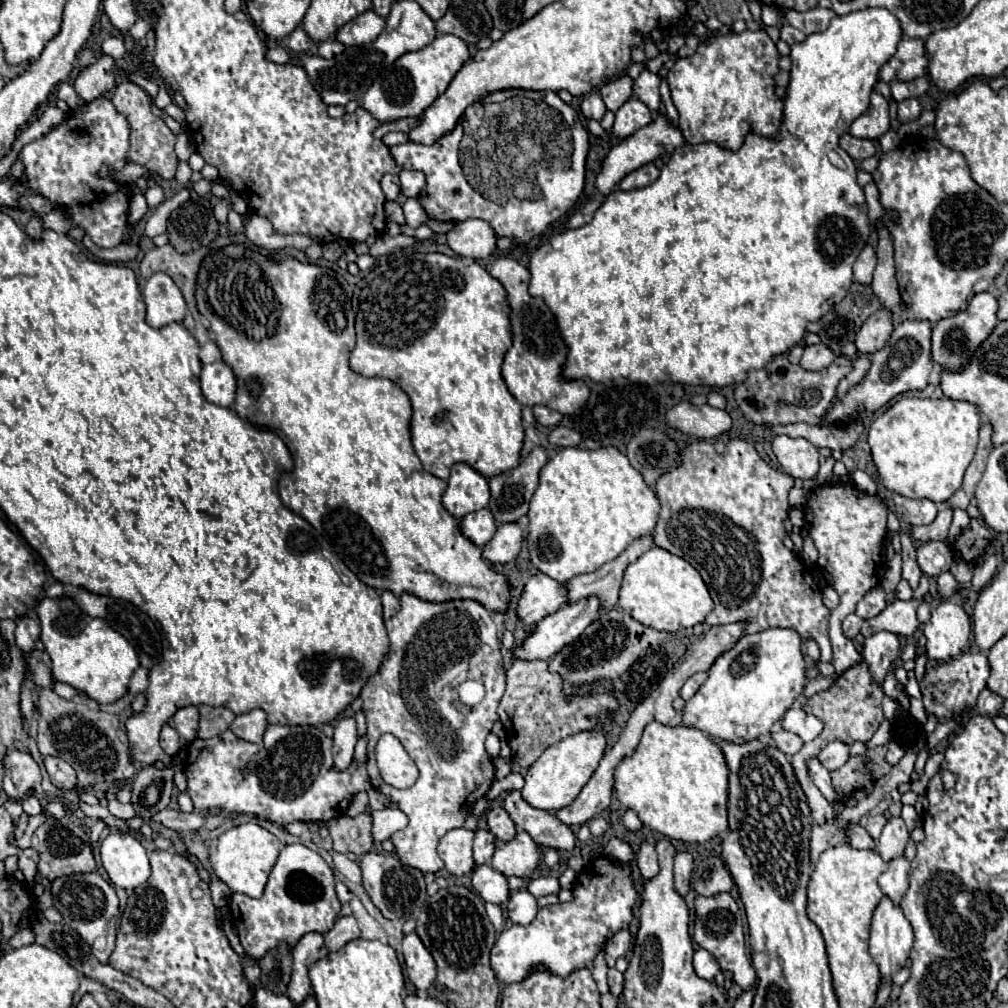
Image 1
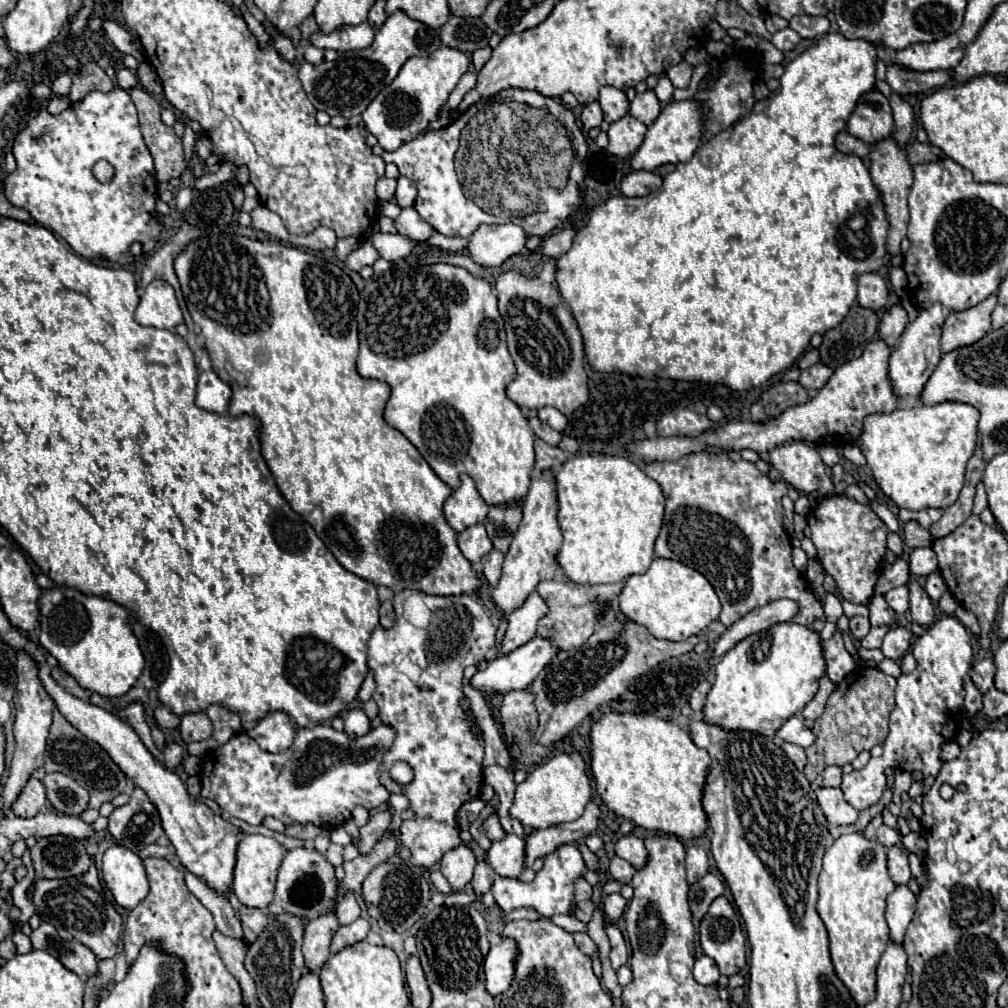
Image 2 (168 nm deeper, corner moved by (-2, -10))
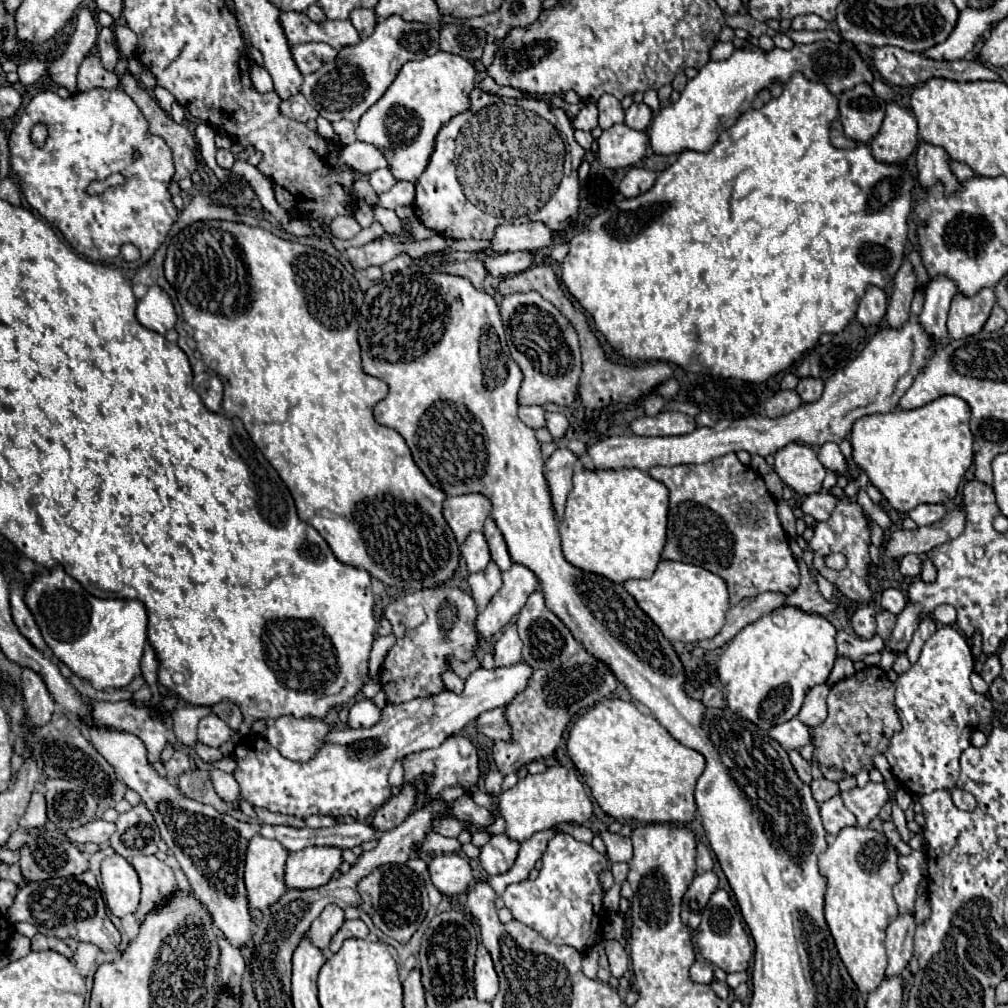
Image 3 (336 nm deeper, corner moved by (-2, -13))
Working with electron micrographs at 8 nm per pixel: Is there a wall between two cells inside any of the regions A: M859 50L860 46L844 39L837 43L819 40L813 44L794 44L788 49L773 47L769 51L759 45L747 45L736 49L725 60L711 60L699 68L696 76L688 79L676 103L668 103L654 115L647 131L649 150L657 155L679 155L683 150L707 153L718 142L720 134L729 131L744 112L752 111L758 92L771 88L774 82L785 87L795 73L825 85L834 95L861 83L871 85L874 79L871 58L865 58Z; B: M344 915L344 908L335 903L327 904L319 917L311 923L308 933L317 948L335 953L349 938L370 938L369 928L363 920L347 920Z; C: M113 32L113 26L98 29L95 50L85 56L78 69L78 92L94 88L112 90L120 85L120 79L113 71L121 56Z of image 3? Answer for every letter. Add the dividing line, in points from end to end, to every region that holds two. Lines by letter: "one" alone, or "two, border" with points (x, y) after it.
A: one
B: two, border (346, 919), (332, 936), (327, 950)
C: two, border (93, 51), (98, 55), (102, 65), (113, 72)

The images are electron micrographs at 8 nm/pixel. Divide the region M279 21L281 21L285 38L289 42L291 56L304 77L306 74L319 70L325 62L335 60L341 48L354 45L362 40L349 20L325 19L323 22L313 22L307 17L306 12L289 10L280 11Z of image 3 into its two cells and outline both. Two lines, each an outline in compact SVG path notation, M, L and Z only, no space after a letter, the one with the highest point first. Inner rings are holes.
M280 11L279 21L290 46L308 42L324 42L341 51L362 38L349 20L328 20L313 22L306 12Z
M308 42L290 46L291 56L299 72L305 77L306 74L316 72L325 62L335 60L338 50L328 46L324 42Z

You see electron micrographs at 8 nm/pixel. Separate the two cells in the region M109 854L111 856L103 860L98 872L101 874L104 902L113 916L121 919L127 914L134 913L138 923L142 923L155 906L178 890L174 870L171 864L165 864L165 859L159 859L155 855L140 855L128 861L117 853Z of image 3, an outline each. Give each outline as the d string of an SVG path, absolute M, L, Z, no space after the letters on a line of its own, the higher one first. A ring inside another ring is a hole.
M117 853L109 854L111 856L105 858L101 869L98 869L102 880L101 891L107 910L121 919L137 911L141 885L130 861Z
M140 855L130 861L139 876L141 885L139 905L134 912L138 923L142 923L155 906L178 890L174 870L171 864L167 866L165 861L155 855Z

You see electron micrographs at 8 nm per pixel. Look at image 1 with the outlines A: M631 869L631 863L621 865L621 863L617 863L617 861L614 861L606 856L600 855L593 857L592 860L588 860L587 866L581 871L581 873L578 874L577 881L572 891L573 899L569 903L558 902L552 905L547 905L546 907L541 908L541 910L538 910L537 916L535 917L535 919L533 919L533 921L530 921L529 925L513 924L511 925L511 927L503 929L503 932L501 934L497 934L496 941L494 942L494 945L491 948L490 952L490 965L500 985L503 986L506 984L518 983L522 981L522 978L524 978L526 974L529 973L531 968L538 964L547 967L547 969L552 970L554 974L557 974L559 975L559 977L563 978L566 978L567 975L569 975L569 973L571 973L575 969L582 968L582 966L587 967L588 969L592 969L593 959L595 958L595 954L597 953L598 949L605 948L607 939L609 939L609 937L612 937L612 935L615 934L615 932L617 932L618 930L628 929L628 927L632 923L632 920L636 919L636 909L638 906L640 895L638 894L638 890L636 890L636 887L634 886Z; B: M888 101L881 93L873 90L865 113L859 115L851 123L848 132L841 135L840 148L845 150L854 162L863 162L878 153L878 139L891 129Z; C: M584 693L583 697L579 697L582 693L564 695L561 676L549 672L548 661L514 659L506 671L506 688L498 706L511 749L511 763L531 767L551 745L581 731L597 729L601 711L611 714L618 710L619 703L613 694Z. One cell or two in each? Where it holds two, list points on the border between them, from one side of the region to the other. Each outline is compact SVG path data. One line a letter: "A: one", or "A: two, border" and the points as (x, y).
A: one
B: two, border (847, 132), (860, 138), (869, 138), (876, 143)
C: one

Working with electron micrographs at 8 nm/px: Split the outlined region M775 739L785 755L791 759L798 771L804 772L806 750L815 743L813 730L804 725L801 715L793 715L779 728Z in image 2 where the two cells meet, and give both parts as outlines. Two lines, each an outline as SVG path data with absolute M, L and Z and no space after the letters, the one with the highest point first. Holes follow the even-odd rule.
M793 715L779 728L775 739L777 739L779 743L795 744L807 750L815 743L816 736L813 730L804 725L801 715Z
M779 743L779 746L785 752L785 755L791 759L798 771L804 772L804 765L806 764L806 749L799 747L799 745L791 743Z

